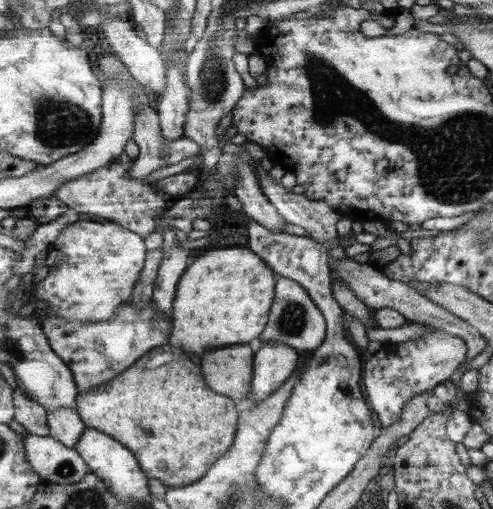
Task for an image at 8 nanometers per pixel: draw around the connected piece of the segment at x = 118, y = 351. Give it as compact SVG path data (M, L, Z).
M132 300L121 305L117 316L105 322L67 322L57 315L43 316L44 332L58 355L73 371L80 391L89 391L112 381L145 354L171 342L171 315L157 311L154 300L139 307Z

